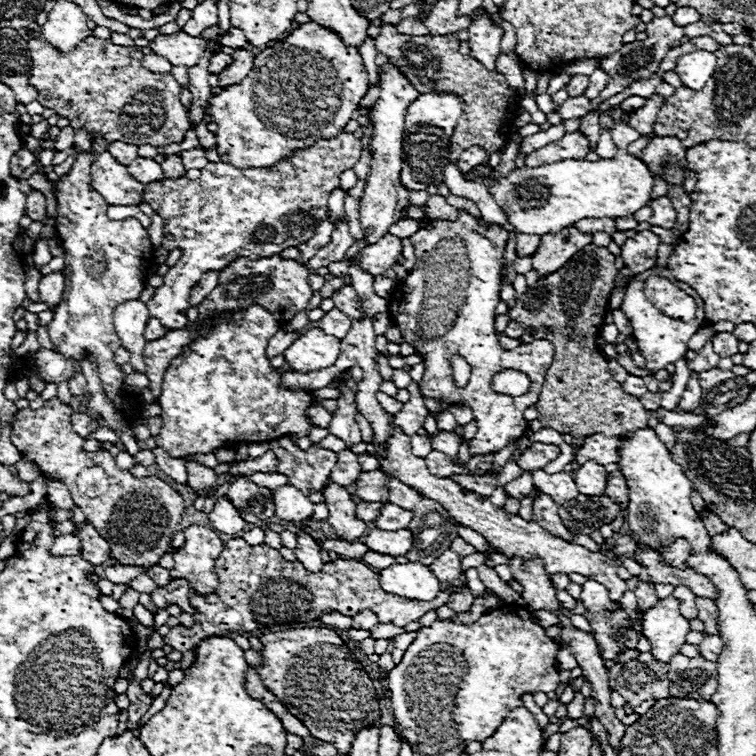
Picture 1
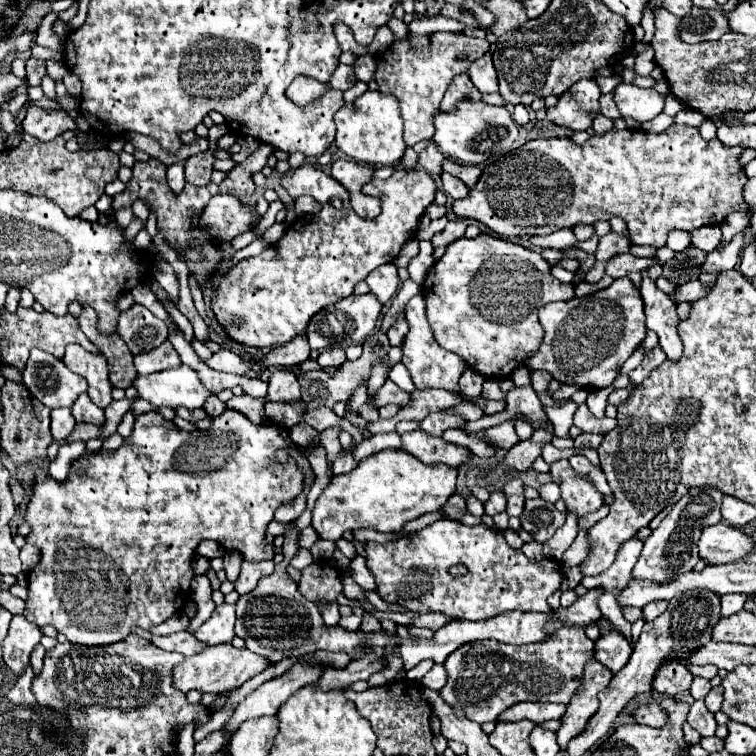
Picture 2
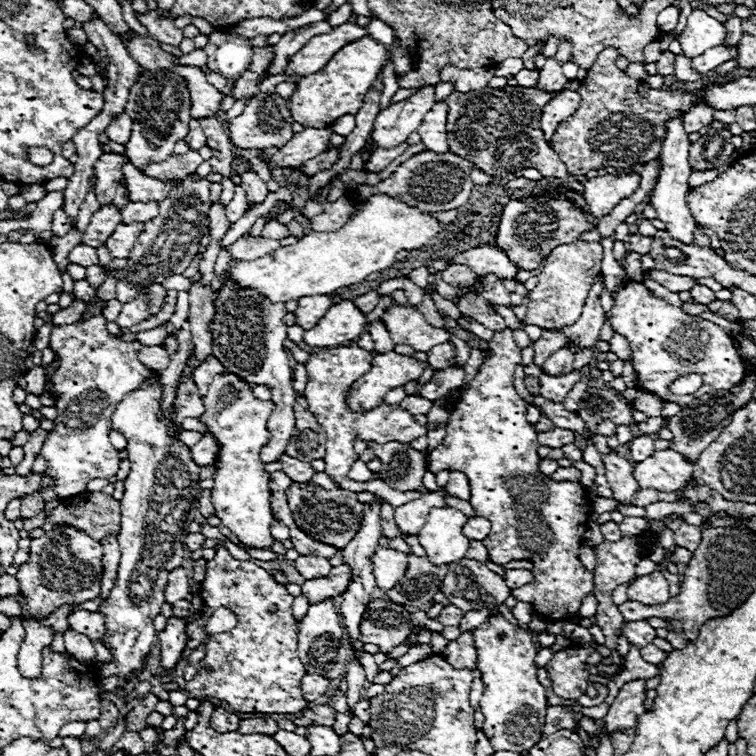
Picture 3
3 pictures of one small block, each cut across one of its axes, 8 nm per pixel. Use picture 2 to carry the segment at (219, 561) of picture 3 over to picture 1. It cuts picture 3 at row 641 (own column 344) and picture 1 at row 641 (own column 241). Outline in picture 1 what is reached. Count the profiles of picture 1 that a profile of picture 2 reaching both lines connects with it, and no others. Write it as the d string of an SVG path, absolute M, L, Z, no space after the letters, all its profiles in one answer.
M296 628L262 634L258 640L264 644L264 668L258 670L264 686L310 730L314 738L336 746L338 754L350 752L360 728L370 728L380 720L382 710L372 678L334 630Z

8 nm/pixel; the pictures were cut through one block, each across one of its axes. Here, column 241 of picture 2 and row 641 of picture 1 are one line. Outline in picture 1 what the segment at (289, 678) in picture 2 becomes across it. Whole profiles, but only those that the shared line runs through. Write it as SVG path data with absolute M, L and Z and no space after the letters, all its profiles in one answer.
M706 634L706 638L702 640L702 644L700 644L700 650L702 650L702 658L706 658L706 660L710 660L710 662L716 662L718 660L718 656L720 656L720 652L724 650L724 640L720 638L720 636L710 636L710 634Z

